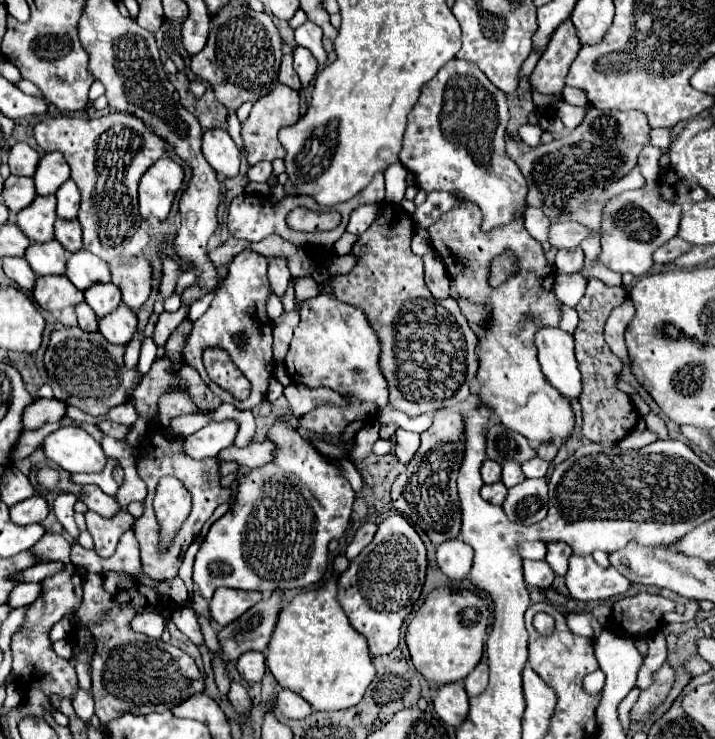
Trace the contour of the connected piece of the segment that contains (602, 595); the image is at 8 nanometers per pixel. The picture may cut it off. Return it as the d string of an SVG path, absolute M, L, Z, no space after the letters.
M572 556L566 574L566 588L574 600L602 602L614 596L622 596L632 582L618 570L602 570L592 556Z

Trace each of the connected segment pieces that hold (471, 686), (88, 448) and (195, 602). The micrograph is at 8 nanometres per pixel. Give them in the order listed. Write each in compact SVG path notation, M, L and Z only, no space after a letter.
M480 662L464 680L464 688L470 696L478 696L480 692L484 692L488 686L488 664Z
M60 428L42 444L46 456L66 472L102 472L108 456L100 442L82 428Z
M194 591L194 596L192 597L191 603L193 605L193 609L198 612L199 614L203 615L207 618L210 622L213 622L209 614L209 602L204 599L197 591Z

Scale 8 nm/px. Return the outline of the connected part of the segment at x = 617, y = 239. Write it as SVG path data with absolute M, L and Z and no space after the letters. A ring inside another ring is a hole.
M640 188L624 192L604 206L604 216L600 226L602 230L600 260L606 266L610 266L614 272L620 272L620 274L630 272L636 278L640 278L650 272L654 264L652 260L654 250L678 234L678 224L680 224L678 204L664 204L662 200L656 200L652 192L644 192Z

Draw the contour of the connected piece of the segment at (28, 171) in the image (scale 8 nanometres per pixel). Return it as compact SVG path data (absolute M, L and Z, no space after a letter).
M16 142L10 150L8 166L14 176L34 176L38 168L38 160L40 156L32 146L28 146L26 142Z

